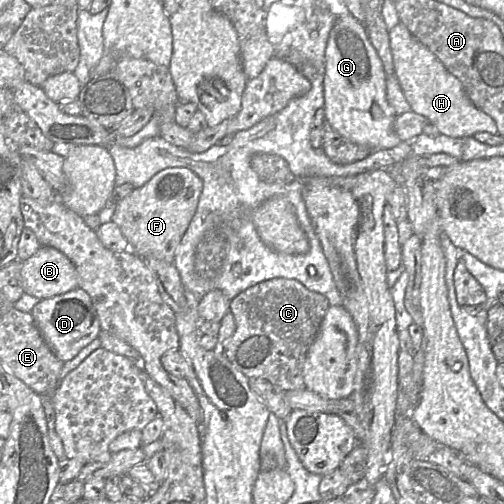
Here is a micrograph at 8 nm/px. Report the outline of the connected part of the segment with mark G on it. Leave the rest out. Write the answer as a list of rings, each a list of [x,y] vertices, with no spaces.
[[[351,13],[334,24],[324,55],[324,105],[326,123],[347,140],[374,150],[397,146],[396,115],[387,101],[386,74],[365,26]]]

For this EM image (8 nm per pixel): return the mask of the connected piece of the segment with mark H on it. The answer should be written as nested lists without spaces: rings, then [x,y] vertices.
[[[398,22],[389,31],[394,74],[411,111],[424,116],[441,135],[451,138],[473,136],[478,132],[497,134],[495,121],[468,98],[462,83],[450,74],[437,57]]]

